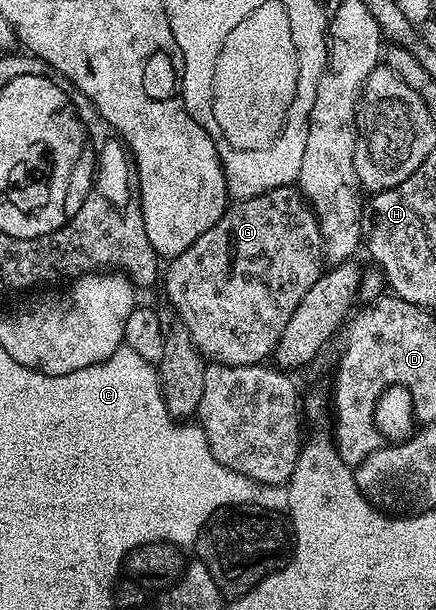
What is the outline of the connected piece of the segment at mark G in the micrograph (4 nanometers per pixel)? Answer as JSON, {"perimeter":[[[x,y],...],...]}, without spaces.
{"perimeter":[[[286,185],[277,187],[273,191],[265,191],[261,195],[253,195],[244,201],[232,200],[221,215],[221,219],[217,219],[217,223],[213,223],[213,227],[209,227],[209,231],[205,231],[205,235],[201,235],[201,239],[197,239],[197,243],[193,243],[185,251],[181,251],[181,255],[170,258],[168,265],[171,266],[168,269],[166,266],[165,269],[166,300],[177,311],[177,315],[181,315],[185,327],[189,327],[189,335],[193,335],[193,343],[199,348],[199,352],[203,354],[204,358],[216,365],[261,365],[274,354],[275,348],[279,346],[279,340],[285,327],[289,324],[289,319],[293,316],[293,311],[297,311],[297,303],[301,303],[301,299],[305,299],[305,291],[309,291],[309,287],[313,287],[313,283],[317,283],[319,276],[325,272],[323,236],[319,220],[316,219],[315,212],[311,210],[311,206],[303,194],[295,185]]]}

